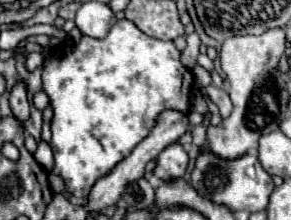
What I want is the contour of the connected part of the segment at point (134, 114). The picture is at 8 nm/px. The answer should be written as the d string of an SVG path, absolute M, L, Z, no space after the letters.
M117 20L109 34L101 40L81 38L67 54L53 54L45 62L43 90L47 92L53 106L51 120L51 148L55 156L53 174L65 182L65 192L77 198L85 198L93 184L109 174L131 150L155 128L157 118L163 110L189 112L189 96L193 92L193 72L181 64L181 52L173 42L157 40L133 26L129 20Z

